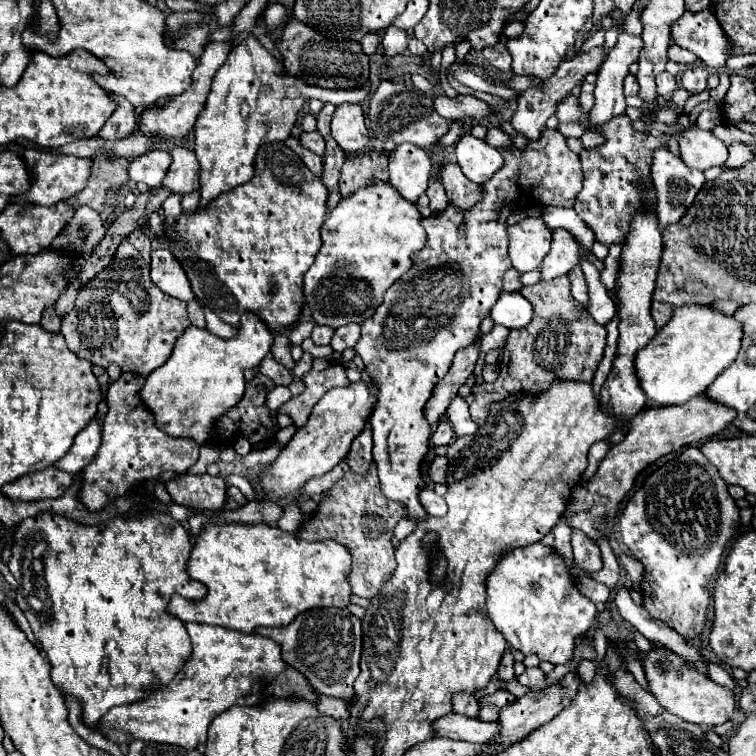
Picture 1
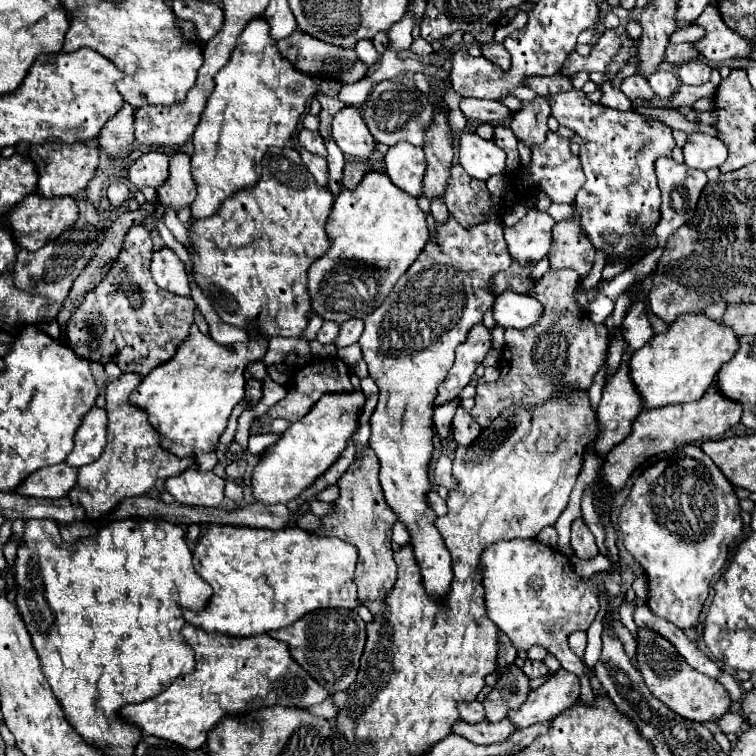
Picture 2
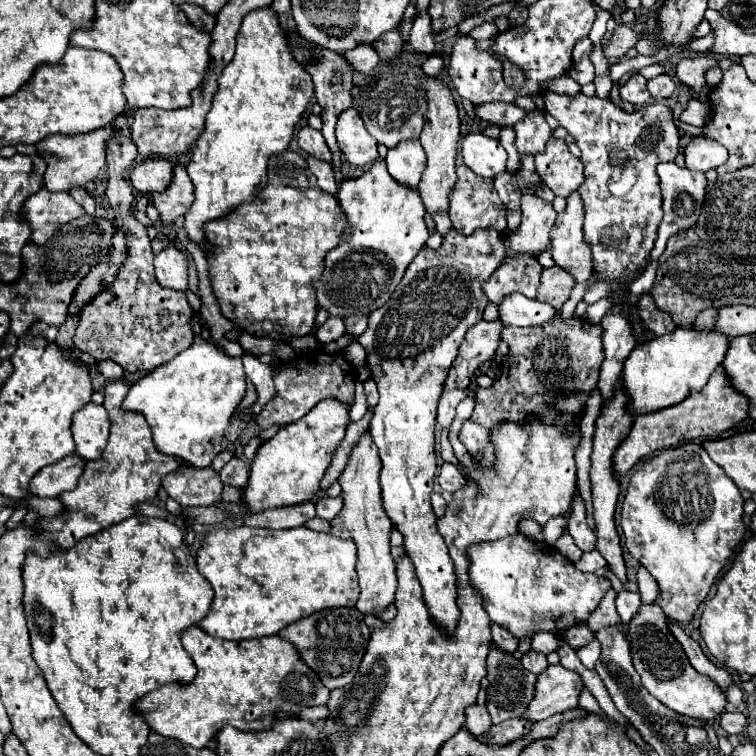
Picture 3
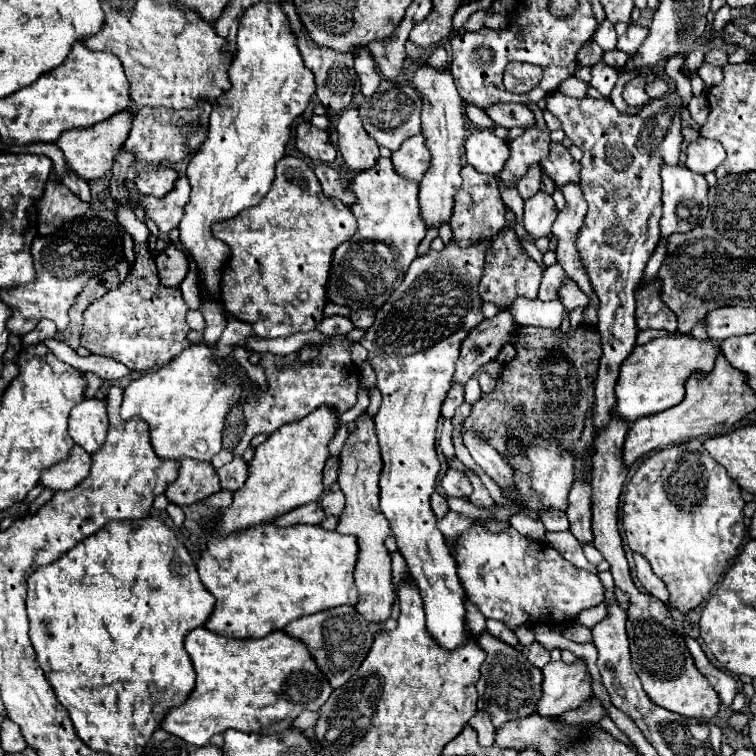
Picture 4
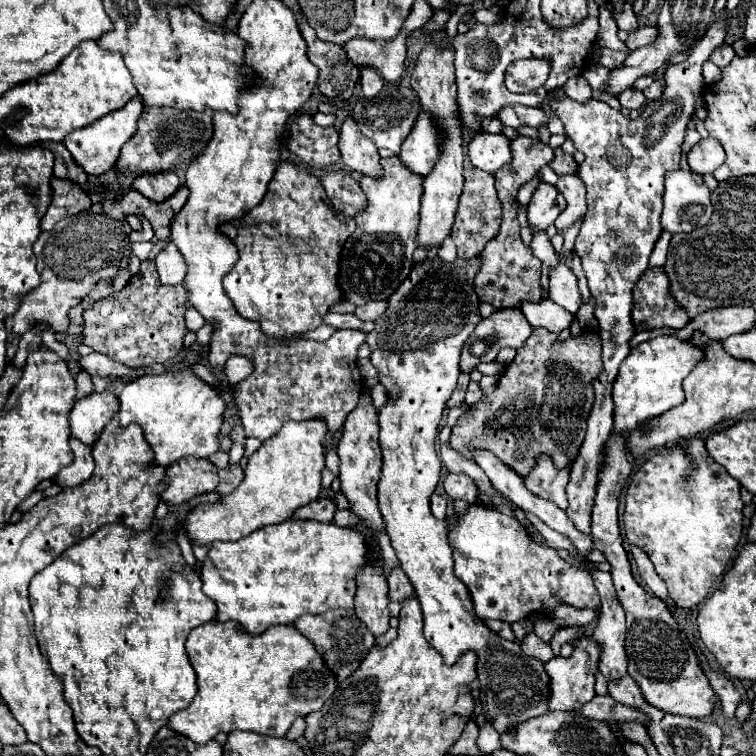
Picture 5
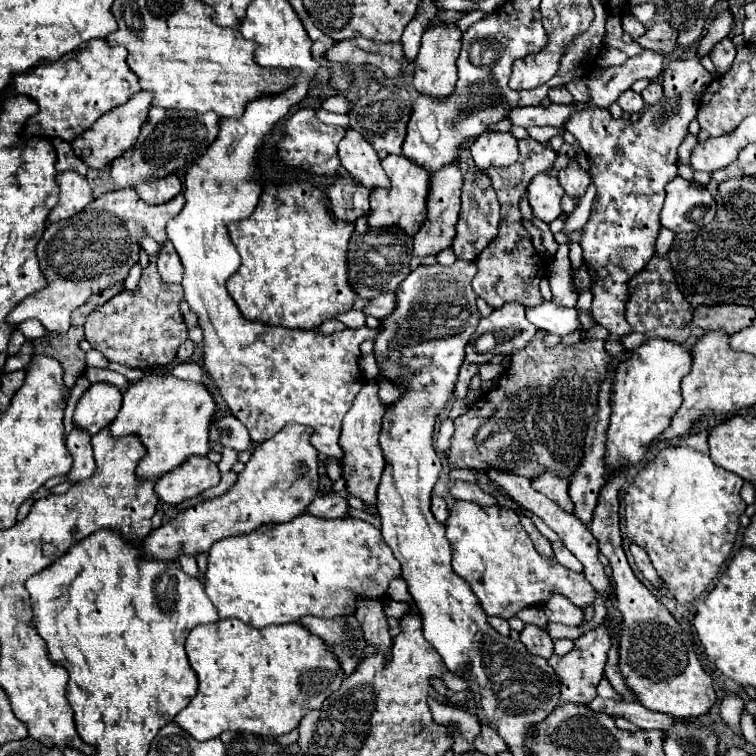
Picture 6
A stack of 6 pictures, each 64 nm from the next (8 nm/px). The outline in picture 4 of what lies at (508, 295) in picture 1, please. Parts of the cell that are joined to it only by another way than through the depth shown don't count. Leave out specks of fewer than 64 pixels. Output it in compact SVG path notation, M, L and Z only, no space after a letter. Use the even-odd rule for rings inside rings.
M520 298L516 300L516 304L510 304L506 310L512 312L512 316L516 316L516 322L520 326L542 326L552 330L560 328L566 316L566 310L558 300L542 302L542 300Z

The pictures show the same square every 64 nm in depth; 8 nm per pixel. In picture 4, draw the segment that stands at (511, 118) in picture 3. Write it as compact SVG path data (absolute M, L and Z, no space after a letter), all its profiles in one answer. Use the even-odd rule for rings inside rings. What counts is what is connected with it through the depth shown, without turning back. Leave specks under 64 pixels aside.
M516 102L496 104L494 108L490 108L486 112L498 126L504 126L504 128L514 128L514 126L526 128L536 122L534 112L526 104L516 104Z

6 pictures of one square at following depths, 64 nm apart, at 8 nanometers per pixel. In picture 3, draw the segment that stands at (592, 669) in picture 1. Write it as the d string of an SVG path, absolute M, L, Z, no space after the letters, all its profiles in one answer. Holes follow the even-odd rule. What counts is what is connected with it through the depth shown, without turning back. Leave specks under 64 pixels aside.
M577 624L564 633L564 638L574 650L577 650L593 640L594 634L585 624ZM584 686L584 688L582 688L582 692L580 694L578 707L580 707L588 712L594 712L599 715L601 714L601 717L603 719L606 718L606 714L600 709L598 702L592 696L592 694L590 694L590 692L588 691L588 689L585 686Z

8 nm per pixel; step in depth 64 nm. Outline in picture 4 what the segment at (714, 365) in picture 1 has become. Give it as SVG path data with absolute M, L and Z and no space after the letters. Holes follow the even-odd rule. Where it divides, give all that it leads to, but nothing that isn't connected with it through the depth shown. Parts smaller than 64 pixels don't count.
M690 334L654 338L644 346L636 346L620 366L616 382L616 412L624 422L658 414L684 400L684 382L688 374L700 370L710 372L718 354L718 342L694 340Z

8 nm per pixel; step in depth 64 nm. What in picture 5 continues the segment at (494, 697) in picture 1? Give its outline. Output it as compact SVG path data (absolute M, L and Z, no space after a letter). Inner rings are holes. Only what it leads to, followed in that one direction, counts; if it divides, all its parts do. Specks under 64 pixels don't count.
M432 258L414 264L410 276L388 298L384 316L376 320L376 328L368 334L366 342L372 348L370 360L390 398L378 414L384 456L378 504L400 568L410 578L420 600L426 640L442 654L446 664L456 664L468 650L476 652L476 672L486 704L486 718L498 734L514 734L520 722L548 712L550 676L544 670L544 662L524 654L518 642L498 636L476 616L468 588L452 570L448 526L430 512L430 496L440 480L442 468L434 448L438 424L456 388L462 346L482 320L474 292L474 276L478 270L480 258L456 258L454 262Z

